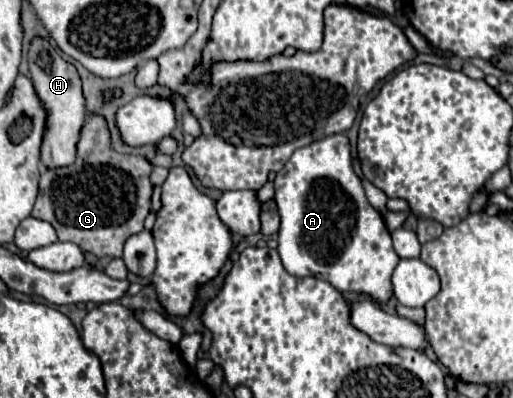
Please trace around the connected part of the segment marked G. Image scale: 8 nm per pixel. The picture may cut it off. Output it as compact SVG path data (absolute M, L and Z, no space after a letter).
M87 112L87 118L77 142L75 162L63 168L41 166L39 196L31 216L49 222L55 228L61 242L67 242L67 240L77 242L83 252L91 252L97 258L105 258L105 256L121 258L125 240L133 234L143 232L143 222L151 212L151 194L153 194L151 170L153 170L153 164L147 158L115 152L111 148L111 134L109 134L107 120L99 112Z

